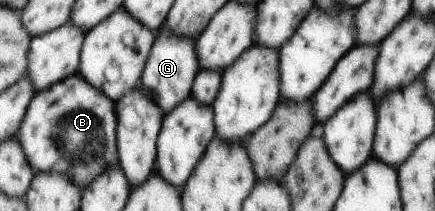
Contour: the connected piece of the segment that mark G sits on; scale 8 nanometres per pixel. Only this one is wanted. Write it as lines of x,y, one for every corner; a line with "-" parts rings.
162,26
155,33
153,45
144,65
141,87
145,97
157,103
163,114
167,114
178,107
183,99
190,97
195,74
200,68
199,63
196,63
194,36
173,35
171,31
163,29

